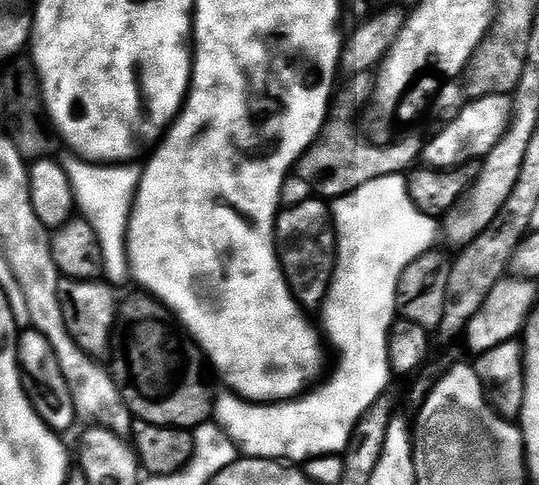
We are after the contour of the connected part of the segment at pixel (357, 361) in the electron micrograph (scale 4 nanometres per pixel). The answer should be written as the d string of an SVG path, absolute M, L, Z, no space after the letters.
M408 180L402 184L366 182L366 186L360 186L352 193L331 201L330 211L336 230L336 272L322 305L322 332L327 343L329 340L336 351L336 369L329 374L325 384L317 383L311 390L290 400L253 402L241 399L231 390L224 390L224 393L221 391L216 398L214 422L227 434L230 442L234 442L237 453L281 462L307 462L320 457L339 457L348 451L348 444L355 435L360 420L375 404L381 403L380 395L387 390L388 379L393 379L394 376L388 361L388 339L392 325L398 319L398 282L410 262L433 251L439 245L436 243L442 240L442 228L437 217L429 216L415 205L408 186Z

